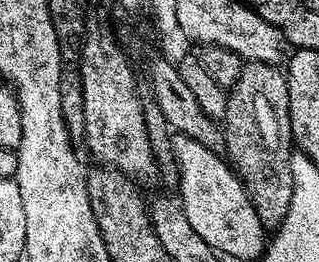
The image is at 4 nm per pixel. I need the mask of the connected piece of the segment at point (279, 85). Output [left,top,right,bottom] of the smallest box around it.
[224,62,292,228]

